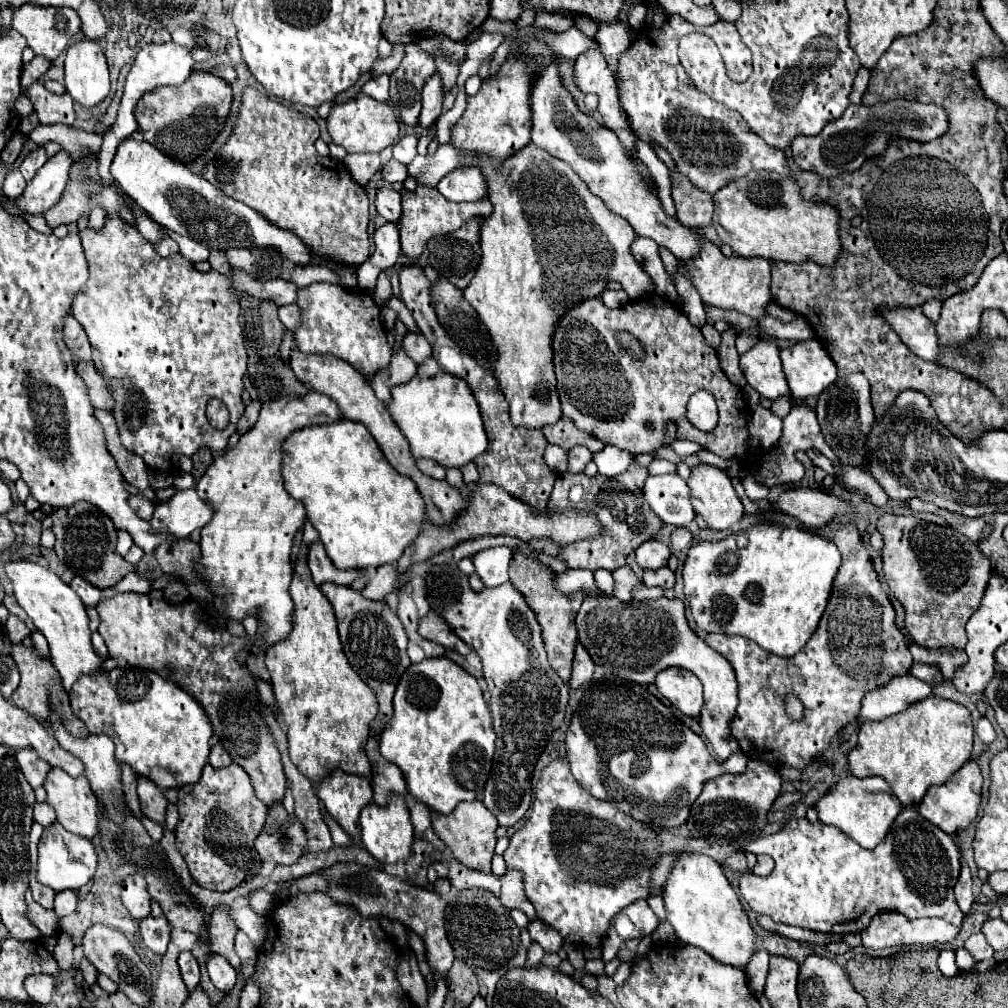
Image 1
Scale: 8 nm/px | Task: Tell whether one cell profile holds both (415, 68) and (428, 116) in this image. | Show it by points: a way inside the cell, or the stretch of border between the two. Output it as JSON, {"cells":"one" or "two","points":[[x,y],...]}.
{"cells":"two","points":[[419,124],[418,118],[422,109],[421,93],[425,81],[431,75],[434,75],[434,72],[437,71]]}

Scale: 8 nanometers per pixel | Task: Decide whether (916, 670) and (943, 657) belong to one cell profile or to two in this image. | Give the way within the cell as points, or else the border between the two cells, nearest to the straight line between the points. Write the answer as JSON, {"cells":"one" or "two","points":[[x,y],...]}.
{"cells":"two","points":[[913,663],[924,663],[938,666],[944,680]]}

